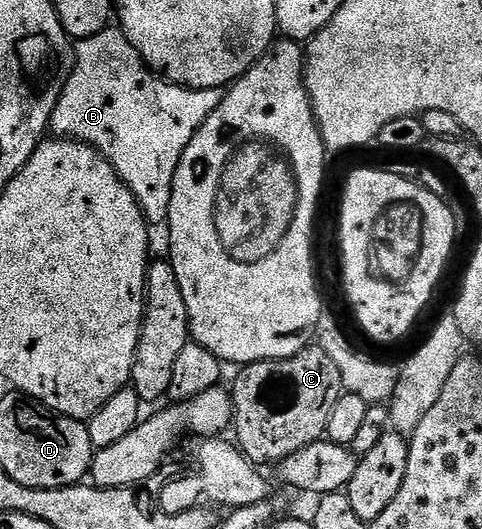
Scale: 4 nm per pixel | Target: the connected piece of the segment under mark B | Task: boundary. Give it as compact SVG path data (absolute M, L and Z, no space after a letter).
M110 24L102 32L81 38L75 43L72 71L62 88L62 96L58 96L58 104L54 104L50 130L53 135L61 138L93 146L112 165L126 188L134 192L138 204L144 210L145 220L153 227L163 227L168 220L170 192L178 160L182 160L186 144L194 140L194 132L198 132L210 112L218 108L221 97L220 90L191 90L161 78L144 63L124 31Z

